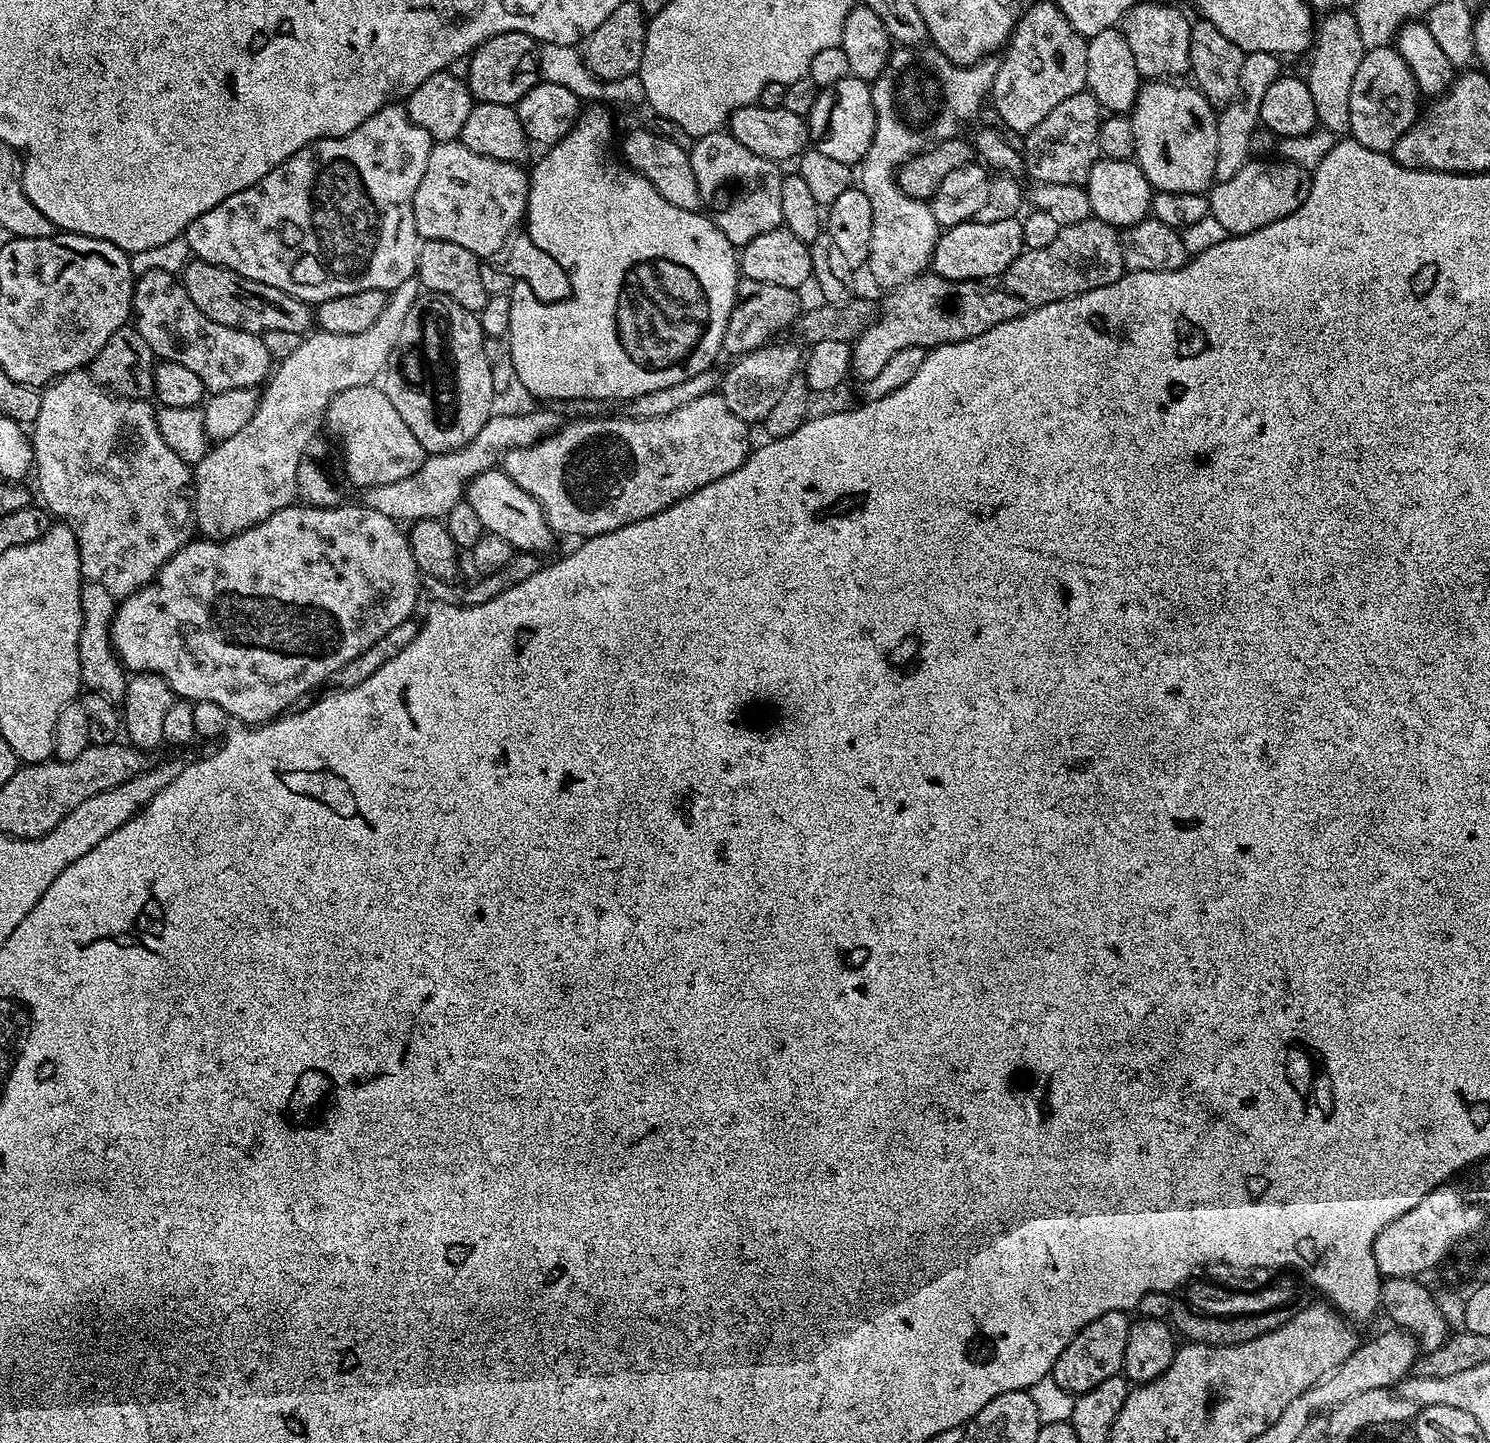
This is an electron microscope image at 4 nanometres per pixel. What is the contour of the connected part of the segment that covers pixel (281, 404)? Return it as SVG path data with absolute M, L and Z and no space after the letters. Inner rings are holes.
M419 279L402 282L402 286L392 289L382 314L378 316L378 322L374 322L370 330L362 330L362 334L313 331L301 339L298 350L294 350L290 358L275 365L263 389L258 410L254 410L254 418L250 418L250 422L246 422L246 426L242 426L242 430L238 430L234 438L226 438L209 447L208 453L194 466L194 524L201 537L229 540L232 536L254 527L258 522L270 518L270 514L289 507L297 499L298 466L301 460L305 459L307 452L304 451L307 450L308 443L325 423L330 402L338 394L342 394L342 390L350 390L350 386L373 383L383 373L398 342L398 334L402 334L402 322L406 322L410 306L414 306L420 295L422 289Z

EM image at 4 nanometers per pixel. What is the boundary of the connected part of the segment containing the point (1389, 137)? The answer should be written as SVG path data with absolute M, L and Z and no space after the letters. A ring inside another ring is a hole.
M1385 46L1382 48L1367 49L1362 58L1362 66L1358 66L1358 74L1354 74L1354 86L1350 86L1350 133L1351 139L1356 140L1362 146L1366 146L1375 152L1391 153L1393 146L1406 134L1406 130L1416 121L1418 115L1418 93L1416 83L1411 70L1402 62L1395 47Z

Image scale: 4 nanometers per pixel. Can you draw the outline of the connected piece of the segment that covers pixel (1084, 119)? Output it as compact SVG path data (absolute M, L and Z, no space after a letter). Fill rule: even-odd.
M1085 90L1070 94L1059 106L1054 106L1034 130L1024 137L1022 144L1022 168L1033 176L1033 181L1042 184L1087 185L1090 170L1101 159L1098 146L1098 130L1102 119L1102 109L1092 93Z

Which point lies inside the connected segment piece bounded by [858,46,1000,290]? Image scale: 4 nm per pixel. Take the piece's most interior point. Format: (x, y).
(920, 100)

